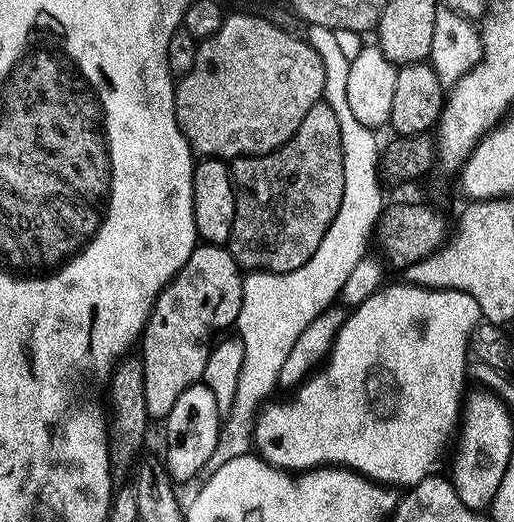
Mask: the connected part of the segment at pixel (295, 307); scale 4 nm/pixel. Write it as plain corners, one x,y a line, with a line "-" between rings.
309,26
307,41
315,52
323,60
323,101
335,111
335,117
339,120
339,140
343,140
343,204
339,204
339,212
335,220
331,220
331,228
323,236
323,244
315,248
315,256
307,260
295,272
286,274
263,274
260,272
249,272
243,278
243,300
239,308
239,316
235,323
235,334
243,348
243,368
239,370
239,384
235,390
235,400
227,408
227,413
223,418
221,435
215,444
215,452
211,452
211,460
207,460
204,468
206,475
219,472
227,460
235,460
235,456
243,456
254,449
253,444
253,423
257,421
257,415
262,406
270,401
273,389
278,389
279,374
282,371
287,356
291,353
291,348
295,345
295,340
299,339
305,327
322,310
334,305
338,301
343,284
347,284
347,276
351,276
351,268
359,264
361,258
366,257
367,250
365,245
369,242
369,237
374,237
377,229
377,220
383,213
383,201
381,202
381,182
382,175
379,173
379,146
377,150
377,138
374,127
363,124
351,112
350,104
347,100
347,72
349,71
350,55
345,54
341,47
338,31
331,28

